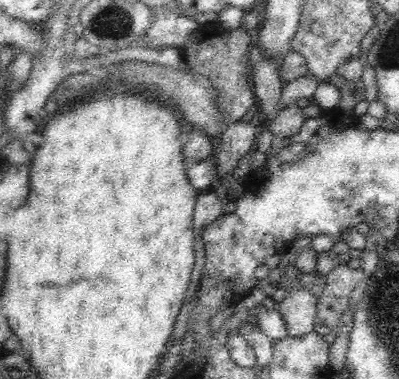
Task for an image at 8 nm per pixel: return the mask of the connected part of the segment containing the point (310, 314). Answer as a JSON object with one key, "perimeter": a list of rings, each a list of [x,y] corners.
{"perimeter":[[[289,289],[276,310],[283,316],[286,330],[291,337],[303,337],[314,330],[316,320],[316,298],[307,289]]]}

